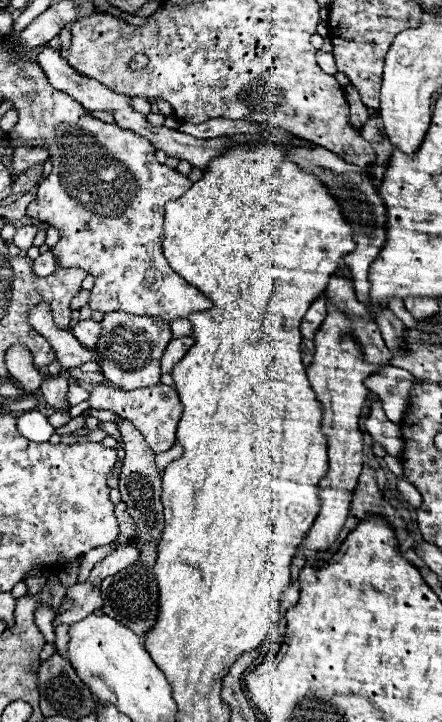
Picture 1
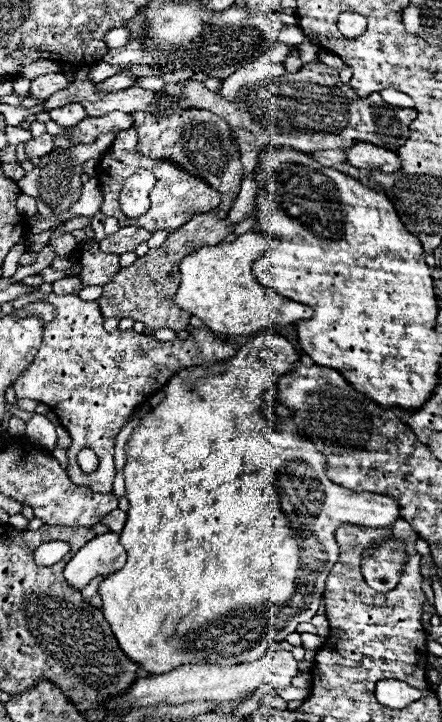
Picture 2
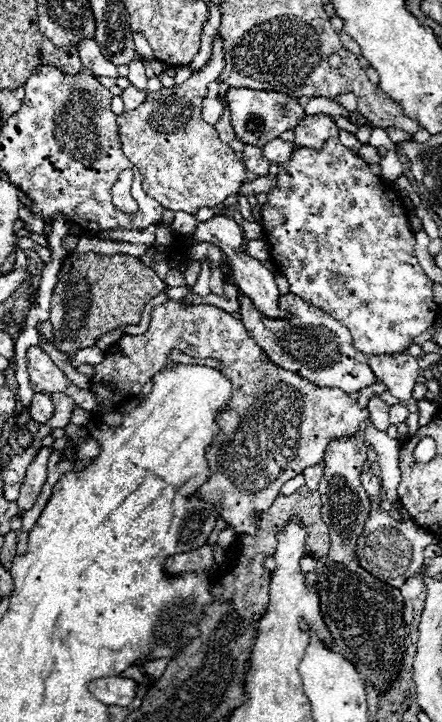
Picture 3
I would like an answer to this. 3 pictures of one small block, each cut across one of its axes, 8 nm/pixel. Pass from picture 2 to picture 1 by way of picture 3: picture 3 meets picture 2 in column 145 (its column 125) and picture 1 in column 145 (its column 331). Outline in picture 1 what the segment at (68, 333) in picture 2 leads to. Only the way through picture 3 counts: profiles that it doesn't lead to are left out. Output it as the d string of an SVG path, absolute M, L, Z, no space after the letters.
M96 384L88 396L90 408L94 410L110 410L126 420L130 420L134 424L134 428L138 428L146 440L146 444L158 454L158 452L166 452L172 448L174 444L174 434L176 434L176 424L180 420L180 412L182 412L182 404L180 398L176 394L176 390L172 386L166 384L156 384L150 388L138 388L138 390L120 390L116 386L108 386L108 384Z

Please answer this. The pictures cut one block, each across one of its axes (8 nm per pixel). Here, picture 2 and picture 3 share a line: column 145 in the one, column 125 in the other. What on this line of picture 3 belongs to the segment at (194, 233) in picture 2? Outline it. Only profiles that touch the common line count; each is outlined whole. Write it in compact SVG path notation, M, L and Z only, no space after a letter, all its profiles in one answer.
M94 252L68 254L58 272L50 306L56 348L72 358L80 348L94 346L100 334L122 324L138 324L144 306L162 290L164 282L138 258L124 254L100 256Z

